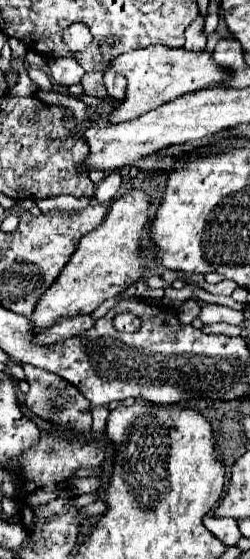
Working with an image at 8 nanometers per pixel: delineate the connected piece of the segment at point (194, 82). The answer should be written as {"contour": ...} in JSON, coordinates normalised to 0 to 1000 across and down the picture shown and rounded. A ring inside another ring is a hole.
{"contour":[[[648,79],[504,93],[504,97],[472,100],[432,118],[432,125],[456,125],[456,129],[480,129],[488,136],[504,136],[512,161],[504,161],[488,193],[464,193],[440,211],[408,211],[368,222],[392,229],[504,218],[520,211],[544,211],[552,204],[576,204],[576,200],[640,190],[648,182],[680,182],[728,168],[872,154],[872,147],[888,147],[888,140],[904,140],[904,125],[888,125],[888,118],[856,118],[856,104],[840,104],[840,93],[824,93],[824,89],[752,93],[736,86],[672,86]]]}

